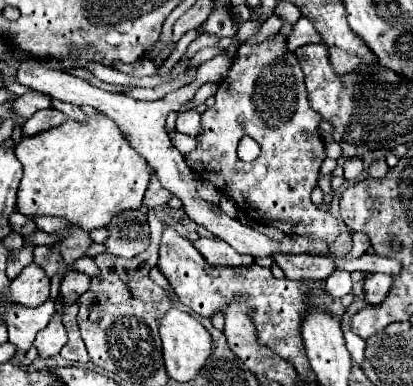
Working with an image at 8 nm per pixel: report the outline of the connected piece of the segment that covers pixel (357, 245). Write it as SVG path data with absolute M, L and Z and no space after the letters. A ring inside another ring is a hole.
M353 232L353 250L351 250L351 252L353 252L355 258L363 256L369 246L371 246L371 242L369 242L369 236L367 236L367 234L363 234L363 232Z

